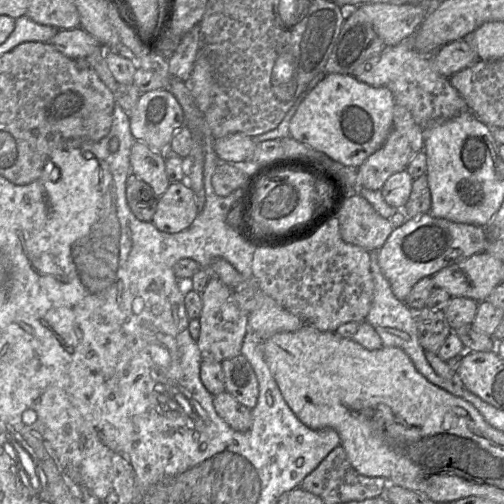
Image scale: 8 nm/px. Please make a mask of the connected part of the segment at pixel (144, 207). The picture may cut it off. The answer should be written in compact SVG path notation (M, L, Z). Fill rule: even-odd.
M132 173L128 176L126 199L131 211L138 220L143 222L152 221L158 198L146 182Z

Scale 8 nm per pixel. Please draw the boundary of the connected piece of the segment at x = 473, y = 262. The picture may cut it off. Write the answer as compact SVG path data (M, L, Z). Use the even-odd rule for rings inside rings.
M481 252L445 267L431 277L434 287L445 290L451 297L465 297L482 302L496 286L502 283L502 266L503 261L486 252Z

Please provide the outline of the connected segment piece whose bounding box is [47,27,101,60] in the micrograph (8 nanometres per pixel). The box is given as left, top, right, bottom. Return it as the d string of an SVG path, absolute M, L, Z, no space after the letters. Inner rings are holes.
M81 27L59 30L47 43L73 60L87 58L98 46L101 46L92 35Z

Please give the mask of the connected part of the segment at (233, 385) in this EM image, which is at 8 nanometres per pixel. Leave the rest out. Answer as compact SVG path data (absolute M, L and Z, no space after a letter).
M243 355L221 362L225 392L252 410L258 400L259 388L256 375Z

